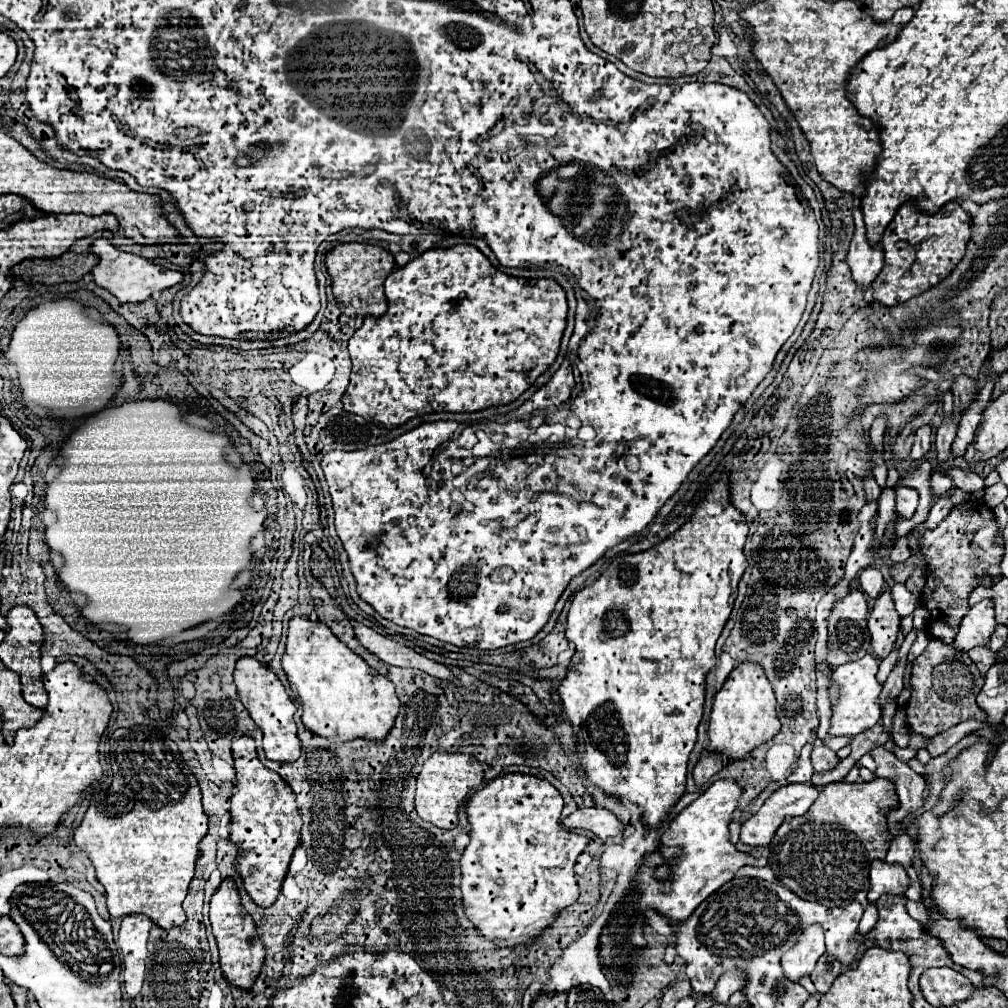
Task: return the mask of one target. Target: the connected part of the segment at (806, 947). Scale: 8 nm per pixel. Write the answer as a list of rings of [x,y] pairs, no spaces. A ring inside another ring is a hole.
[[[809,926],[799,936],[797,944],[783,954],[781,966],[785,976],[793,982],[799,982],[803,976],[809,976],[815,968],[815,962],[825,954],[823,930],[821,926]]]

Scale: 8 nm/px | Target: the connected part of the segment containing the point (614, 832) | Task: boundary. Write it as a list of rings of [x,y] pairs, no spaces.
[[[577,808],[573,814],[569,814],[563,824],[567,828],[583,828],[591,830],[601,840],[607,840],[611,836],[619,836],[623,832],[623,824],[617,820],[615,814],[611,814],[605,808]]]

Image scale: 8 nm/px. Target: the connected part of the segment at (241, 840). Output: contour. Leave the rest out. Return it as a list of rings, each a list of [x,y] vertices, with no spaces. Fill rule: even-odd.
[[[239,736],[231,742],[235,760],[237,792],[231,796],[231,840],[239,846],[241,856],[237,860],[239,874],[245,882],[245,890],[259,906],[271,906],[279,892],[289,868],[295,846],[299,844],[301,816],[293,790],[277,776],[277,772],[265,768],[257,758],[255,740],[251,736]]]

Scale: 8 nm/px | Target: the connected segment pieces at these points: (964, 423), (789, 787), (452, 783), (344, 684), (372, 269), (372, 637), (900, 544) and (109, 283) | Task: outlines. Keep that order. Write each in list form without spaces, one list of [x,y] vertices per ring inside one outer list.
[[[995,380],[987,382],[985,388],[977,394],[977,400],[973,400],[973,404],[969,406],[969,410],[963,412],[961,422],[959,422],[959,428],[957,428],[957,436],[955,436],[953,446],[951,446],[953,456],[963,456],[965,450],[967,450],[967,446],[969,446],[969,442],[973,440],[973,434],[975,434],[975,430],[977,430],[981,418],[983,418],[983,412],[981,412],[981,410],[985,410],[987,400],[991,398],[993,384],[995,384]]]
[[[785,784],[779,786],[741,828],[741,842],[751,846],[767,846],[783,824],[785,816],[801,816],[817,800],[819,786],[809,784]]]
[[[439,752],[431,754],[425,764],[423,772],[417,776],[417,792],[415,792],[415,810],[417,814],[435,824],[437,828],[455,828],[459,824],[459,808],[473,790],[479,790],[483,784],[483,768],[475,756],[469,754],[449,754]]]
[[[301,616],[291,618],[281,664],[291,690],[303,706],[303,724],[313,734],[331,740],[383,740],[387,736],[401,708],[393,682],[369,668],[361,656],[337,640],[325,622]]]
[[[347,242],[337,244],[325,258],[327,272],[331,276],[331,286],[335,300],[343,314],[347,316],[381,316],[387,312],[387,300],[383,282],[395,268],[395,258],[389,250],[367,244],[367,242]]]
[[[349,618],[349,622],[353,624],[355,636],[361,642],[361,646],[365,646],[369,652],[373,652],[375,656],[379,656],[383,662],[393,664],[393,666],[403,666],[403,668],[419,668],[419,670],[423,670],[423,672],[427,672],[431,676],[457,682],[447,666],[437,664],[437,662],[433,662],[433,660],[417,654],[409,646],[403,646],[403,644],[395,642],[393,638],[383,636],[383,634],[375,632],[373,628],[369,628],[369,626],[353,620],[353,618]]]
[[[901,537],[896,544],[890,549],[890,559],[894,563],[904,562],[911,556],[911,550],[908,546],[907,537]]]
[[[97,238],[91,248],[89,248],[95,256],[99,256],[99,264],[91,270],[93,274],[93,280],[97,286],[109,290],[119,302],[143,302],[147,300],[153,292],[159,292],[159,290],[165,290],[165,288],[171,288],[179,282],[183,282],[183,274],[181,272],[175,272],[175,270],[167,270],[159,264],[153,264],[151,260],[147,258],[141,258],[141,256],[135,256],[135,254],[129,254],[129,252],[123,252],[119,250],[117,246],[113,246],[107,238]]]

